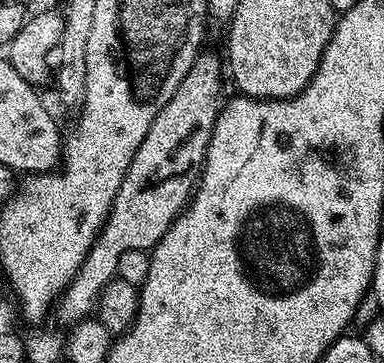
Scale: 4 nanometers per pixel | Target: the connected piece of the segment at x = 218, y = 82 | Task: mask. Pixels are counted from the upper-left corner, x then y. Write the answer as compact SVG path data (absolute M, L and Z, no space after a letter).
M206 53L198 54L184 81L176 85L176 93L172 93L168 105L164 105L164 109L156 113L156 121L148 125L148 134L144 136L140 149L136 149L136 157L132 157L132 165L128 165L124 181L120 181L120 189L116 193L116 201L112 201L106 224L91 245L76 277L59 295L52 308L53 318L58 318L65 325L91 318L102 292L118 274L120 257L129 251L150 251L161 241L164 233L168 233L175 219L190 206L202 167L206 164L218 112L224 106L224 63L219 59Z

